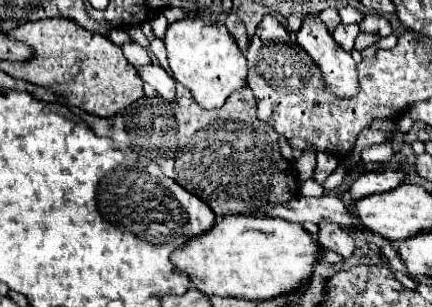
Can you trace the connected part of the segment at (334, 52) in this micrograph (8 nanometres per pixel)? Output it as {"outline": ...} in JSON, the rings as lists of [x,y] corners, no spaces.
{"outline":[[[307,16],[303,20],[301,30],[297,32],[297,44],[315,60],[317,68],[321,70],[323,84],[329,92],[333,92],[341,100],[343,98],[353,98],[359,92],[355,60],[351,58],[349,52],[343,52],[343,48],[339,48],[339,44],[335,44],[333,36],[327,32],[327,28],[323,28],[323,22],[319,20],[319,16]]]}

